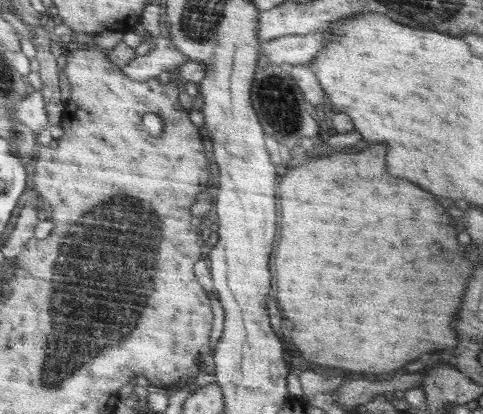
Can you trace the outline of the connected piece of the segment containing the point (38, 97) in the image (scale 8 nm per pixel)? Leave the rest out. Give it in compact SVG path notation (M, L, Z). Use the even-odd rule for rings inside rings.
M41 89L33 91L16 105L16 117L18 121L26 123L34 129L38 135L39 141L45 145L51 145L55 141L55 137L51 135L51 121L49 121L50 113L47 113L47 103L45 103L45 95Z

